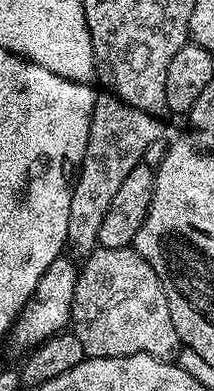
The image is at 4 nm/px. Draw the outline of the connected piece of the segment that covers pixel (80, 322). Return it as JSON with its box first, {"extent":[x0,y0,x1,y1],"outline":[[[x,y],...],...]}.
{"extent":[71,246,182,358],"outline":[[[98,246],[83,261],[75,282],[71,331],[79,338],[86,357],[123,358],[147,354],[169,358],[173,351],[176,353],[182,347],[179,334],[175,334],[175,322],[171,322],[171,310],[159,274],[155,274],[132,247]]]}

